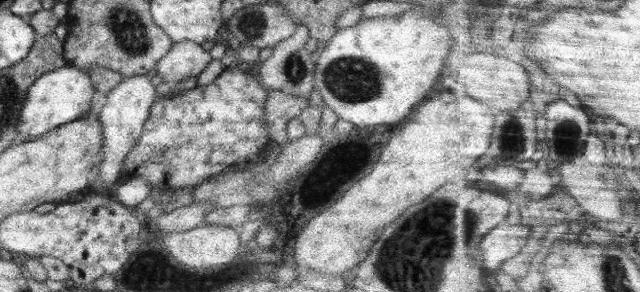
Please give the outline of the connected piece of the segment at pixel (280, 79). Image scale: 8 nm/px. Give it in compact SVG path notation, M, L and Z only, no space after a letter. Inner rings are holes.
M298 26L293 36L278 42L273 47L270 58L262 62L259 70L258 82L268 91L281 90L291 96L303 96L310 98L314 88L314 68L315 62L311 59L311 54L305 48L306 42L310 38L310 33L305 26Z

